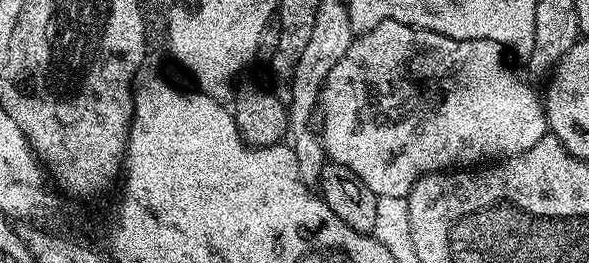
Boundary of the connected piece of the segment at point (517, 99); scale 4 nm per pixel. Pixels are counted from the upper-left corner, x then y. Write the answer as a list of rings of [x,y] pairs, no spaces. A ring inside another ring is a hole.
[[[390,19],[383,21],[379,25],[375,25],[375,29],[358,34],[356,38],[354,38],[353,44],[347,49],[347,53],[343,53],[343,57],[337,62],[335,69],[331,69],[331,73],[329,74],[330,80],[335,81],[336,83],[337,79],[337,91],[339,94],[357,95],[357,135],[337,135],[341,131],[340,125],[337,123],[331,124],[330,127],[326,129],[326,131],[323,131],[323,142],[325,144],[325,150],[327,152],[328,158],[333,161],[339,160],[339,162],[341,162],[344,167],[351,168],[351,170],[353,170],[363,181],[363,185],[367,185],[367,189],[374,191],[377,196],[382,195],[383,197],[406,197],[408,196],[411,188],[413,188],[415,185],[415,181],[420,179],[423,175],[432,175],[435,171],[448,171],[456,167],[461,169],[469,169],[474,165],[485,165],[490,161],[504,161],[510,159],[511,157],[515,157],[519,153],[527,153],[527,149],[531,149],[531,145],[537,144],[537,142],[540,141],[549,131],[549,122],[545,116],[545,105],[542,96],[538,94],[538,92],[536,95],[536,93],[533,92],[532,89],[529,88],[528,85],[525,84],[524,81],[521,80],[520,77],[517,76],[516,73],[513,72],[507,64],[505,64],[504,54],[506,55],[506,52],[503,50],[501,44],[496,43],[495,41],[491,41],[490,39],[452,39],[451,37],[443,37],[434,31],[424,31],[424,29],[421,27],[408,27],[399,21],[391,21]]]

